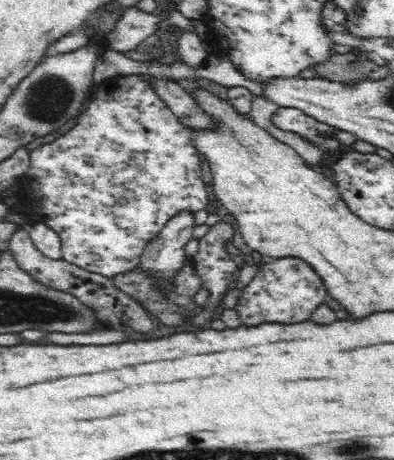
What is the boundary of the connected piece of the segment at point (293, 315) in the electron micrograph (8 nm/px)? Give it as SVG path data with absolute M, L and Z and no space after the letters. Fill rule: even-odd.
M296 257L270 259L260 266L254 279L243 289L235 309L240 315L242 325L261 325L261 323L291 323L307 321L315 308L325 302L323 281L307 261Z

